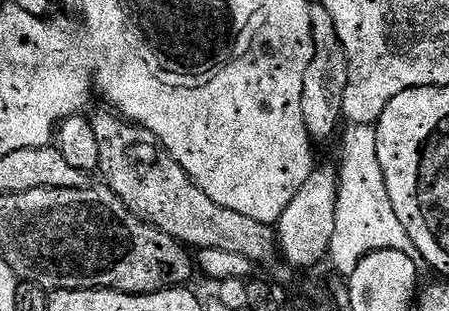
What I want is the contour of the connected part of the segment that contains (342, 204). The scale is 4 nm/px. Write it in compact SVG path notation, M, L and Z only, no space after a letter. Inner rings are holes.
M354 125L349 128L346 135L346 144L342 147L342 159L346 164L340 167L338 180L338 208L336 209L336 233L332 237L332 245L328 256L329 262L334 262L334 267L339 271L339 276L349 277L360 265L365 255L377 251L399 251L416 264L422 263L422 254L412 245L412 237L400 225L400 217L396 217L396 209L392 209L392 201L388 197L388 189L384 185L384 173L380 169L380 157L376 153L376 130L370 125Z

